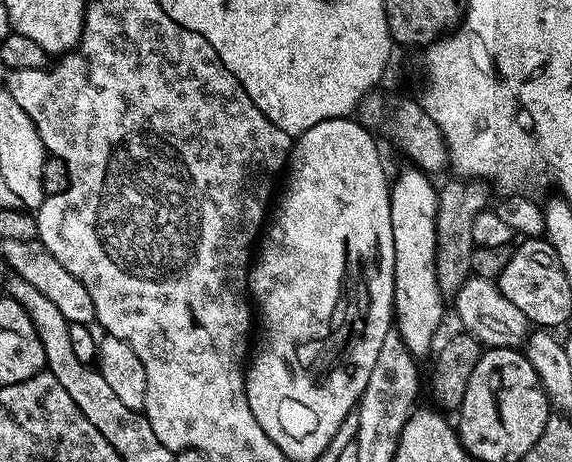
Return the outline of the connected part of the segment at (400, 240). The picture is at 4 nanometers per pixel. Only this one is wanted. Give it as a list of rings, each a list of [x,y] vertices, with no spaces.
[[[406,167],[406,170],[399,175],[398,178],[393,178],[390,187],[390,210],[392,211],[392,243],[396,251],[396,263],[394,264],[394,316],[396,318],[396,332],[401,337],[402,342],[409,347],[410,352],[414,354],[415,358],[422,359],[422,356],[430,349],[430,344],[434,341],[434,332],[442,325],[442,304],[444,298],[438,289],[436,283],[436,211],[438,210],[438,189],[433,185],[431,178],[423,173],[417,167]]]

